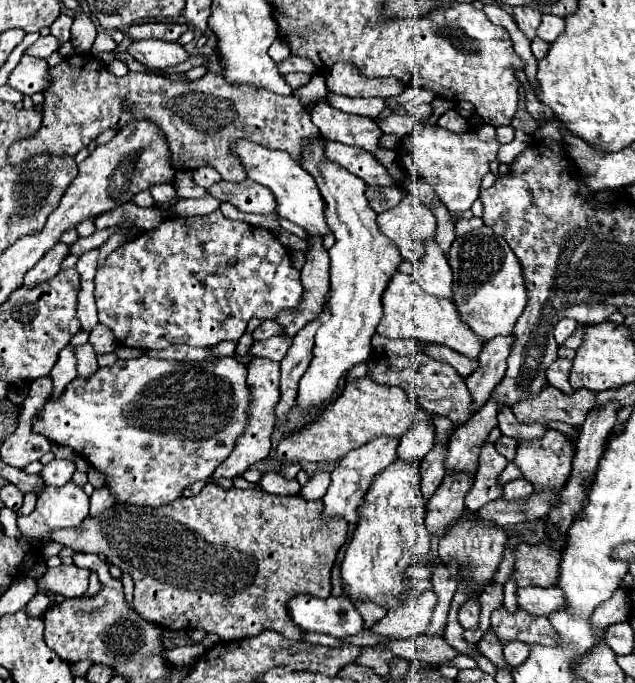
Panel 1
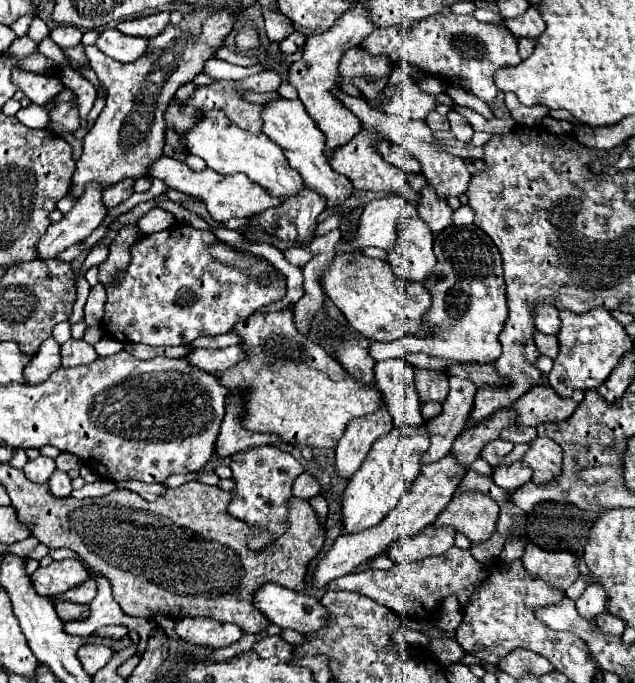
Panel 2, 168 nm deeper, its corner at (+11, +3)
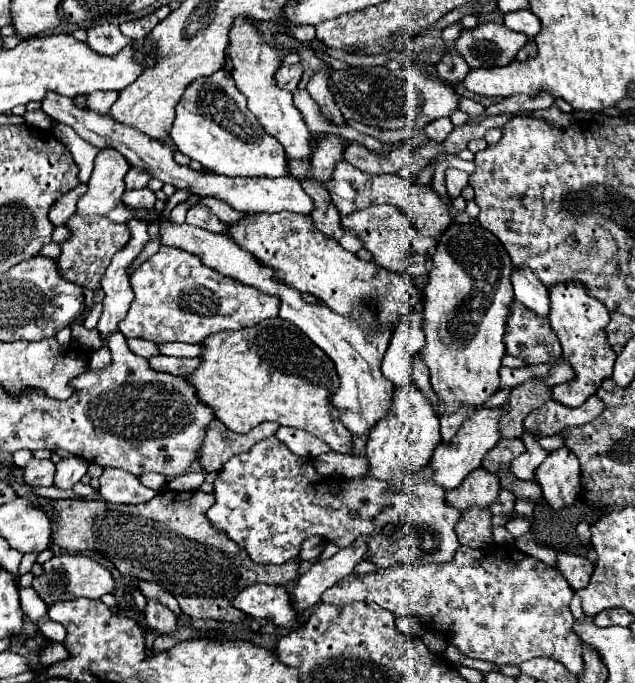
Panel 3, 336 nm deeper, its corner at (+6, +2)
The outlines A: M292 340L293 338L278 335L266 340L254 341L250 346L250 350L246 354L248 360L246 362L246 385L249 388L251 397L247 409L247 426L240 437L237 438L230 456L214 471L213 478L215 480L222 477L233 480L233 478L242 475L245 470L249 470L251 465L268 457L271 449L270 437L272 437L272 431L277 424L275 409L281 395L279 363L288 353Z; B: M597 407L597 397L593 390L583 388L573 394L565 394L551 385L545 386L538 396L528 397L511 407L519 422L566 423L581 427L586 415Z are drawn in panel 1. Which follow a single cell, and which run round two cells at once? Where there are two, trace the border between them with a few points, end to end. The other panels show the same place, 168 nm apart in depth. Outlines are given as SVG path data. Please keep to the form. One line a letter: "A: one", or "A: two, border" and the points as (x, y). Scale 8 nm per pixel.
A: two, border (248, 362), (253, 358), (266, 358), (278, 363)
B: one

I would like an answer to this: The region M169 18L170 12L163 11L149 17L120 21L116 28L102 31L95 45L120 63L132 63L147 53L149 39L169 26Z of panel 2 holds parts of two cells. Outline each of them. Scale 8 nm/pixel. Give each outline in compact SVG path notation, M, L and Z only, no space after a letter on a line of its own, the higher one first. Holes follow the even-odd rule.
M163 11L149 17L136 17L120 21L116 28L125 36L145 37L151 39L166 29L170 22L170 12Z
M117 28L102 31L96 42L101 52L120 63L137 61L149 48L149 38L125 36Z

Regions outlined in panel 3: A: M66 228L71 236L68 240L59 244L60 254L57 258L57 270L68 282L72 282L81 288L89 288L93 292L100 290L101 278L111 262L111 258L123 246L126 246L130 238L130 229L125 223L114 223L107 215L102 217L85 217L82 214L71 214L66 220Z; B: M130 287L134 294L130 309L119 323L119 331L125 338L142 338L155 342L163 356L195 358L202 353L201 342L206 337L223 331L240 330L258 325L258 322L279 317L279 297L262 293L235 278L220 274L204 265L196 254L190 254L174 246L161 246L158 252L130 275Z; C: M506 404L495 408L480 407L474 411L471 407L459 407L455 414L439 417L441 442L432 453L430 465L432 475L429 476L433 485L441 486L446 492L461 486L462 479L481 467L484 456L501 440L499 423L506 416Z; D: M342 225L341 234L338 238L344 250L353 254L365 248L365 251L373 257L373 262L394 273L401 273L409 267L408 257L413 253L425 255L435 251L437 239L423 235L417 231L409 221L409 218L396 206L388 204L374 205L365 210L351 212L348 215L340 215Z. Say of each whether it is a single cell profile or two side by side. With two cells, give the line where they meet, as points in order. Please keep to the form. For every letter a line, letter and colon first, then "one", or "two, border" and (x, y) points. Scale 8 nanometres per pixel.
A: one
B: two, border (200, 344), (170, 341), (157, 345)
C: two, border (474, 411), (455, 434), (446, 442), (441, 442)
D: two, border (341, 232), (351, 231), (361, 241), (363, 247)

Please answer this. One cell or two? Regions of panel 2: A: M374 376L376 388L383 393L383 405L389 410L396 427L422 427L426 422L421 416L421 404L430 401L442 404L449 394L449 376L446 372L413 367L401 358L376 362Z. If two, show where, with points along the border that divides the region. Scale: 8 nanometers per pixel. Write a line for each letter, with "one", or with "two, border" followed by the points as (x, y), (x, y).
A: two, border (414, 367), (414, 389), (421, 403)

